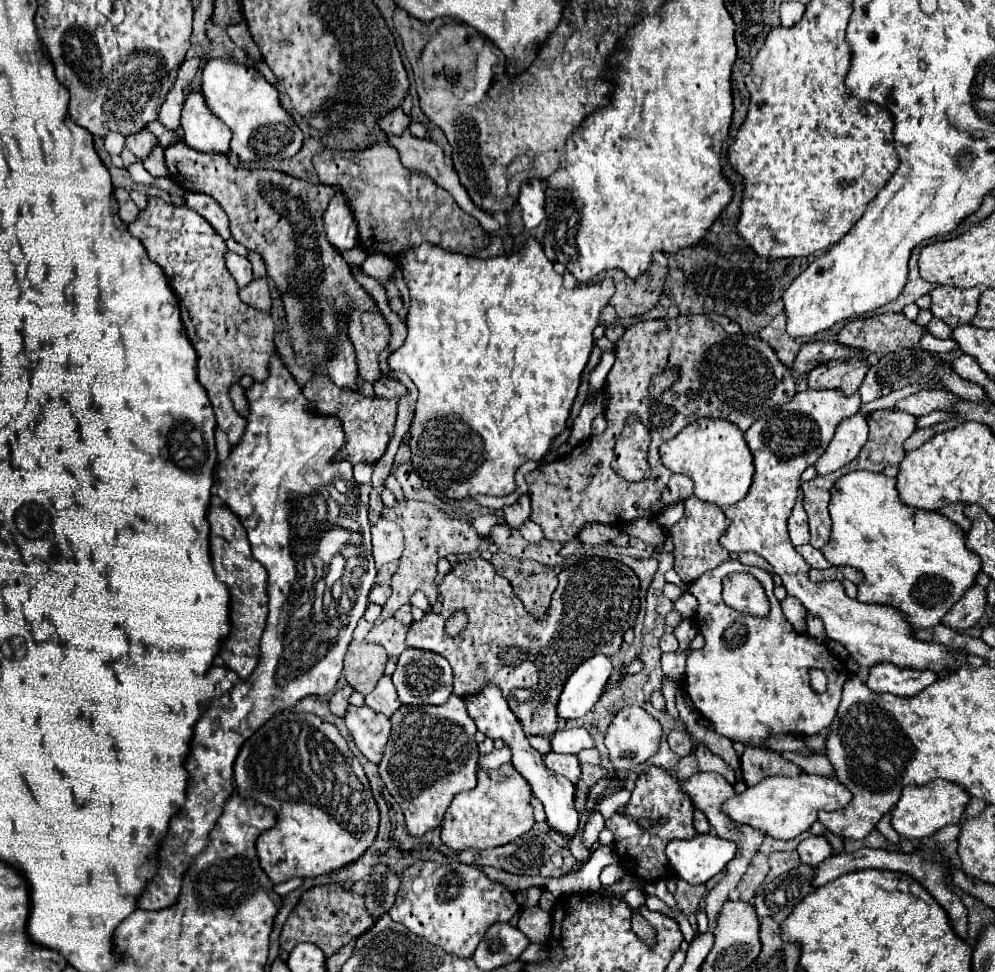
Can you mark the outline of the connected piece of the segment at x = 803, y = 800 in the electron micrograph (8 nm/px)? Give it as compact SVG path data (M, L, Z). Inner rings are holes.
M801 771L799 777L767 777L759 785L749 787L745 793L735 795L723 805L723 811L735 823L747 823L755 829L765 831L769 837L777 839L795 839L807 831L815 821L819 811L835 811L845 807L851 801L851 791L845 785L839 785L837 779L825 775L811 775Z

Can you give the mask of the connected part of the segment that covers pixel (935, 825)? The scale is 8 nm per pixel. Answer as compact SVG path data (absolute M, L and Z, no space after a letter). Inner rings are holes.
M933 781L925 787L905 787L901 799L891 811L891 825L901 835L901 839L925 839L935 835L949 823L957 823L963 817L969 795L963 787L947 781Z

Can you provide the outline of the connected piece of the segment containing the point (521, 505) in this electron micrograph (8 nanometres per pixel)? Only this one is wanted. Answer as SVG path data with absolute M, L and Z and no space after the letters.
M521 495L519 501L515 505L509 505L509 507L503 507L503 517L507 521L507 525L511 527L519 527L523 525L531 515L531 499L529 495Z

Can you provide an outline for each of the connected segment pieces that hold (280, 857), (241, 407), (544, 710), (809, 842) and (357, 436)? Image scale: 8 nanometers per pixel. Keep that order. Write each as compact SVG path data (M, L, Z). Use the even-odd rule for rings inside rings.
M283 711L283 713L277 713L275 717L271 717L263 727L259 727L245 743L243 743L243 749L239 751L237 759L235 759L235 789L239 795L243 797L249 797L265 807L271 807L277 815L277 823L275 827L263 831L255 843L257 847L257 855L259 855L259 863L265 871L265 875L273 881L273 883L283 883L287 879L293 879L293 877L313 877L313 875L323 875L323 873L329 873L333 869L339 869L351 861L355 861L375 839L377 835L377 827L379 827L379 811L377 811L377 805L373 801L373 795L371 795L371 787L369 787L369 781L363 773L363 767L359 765L359 761L355 759L355 755L349 751L347 747L347 741L341 737L341 733L337 731L335 725L323 721L321 717L313 715L313 713L297 713L297 711Z
M233 385L233 387L231 387L231 401L233 401L235 409L237 409L243 417L249 417L251 405L249 405L249 399L247 399L245 389L243 389L241 385Z
M481 557L461 561L461 563L457 563L457 565L451 569L451 573L445 575L443 583L439 585L439 599L441 599L441 603L443 603L443 611L441 611L439 615L435 615L435 613L429 611L429 613L425 613L425 617L423 617L421 621L413 621L411 627L407 629L405 643L409 648L433 651L433 653L439 653L439 655L443 655L445 659L449 659L449 663L451 663L451 667L453 667L453 671L455 671L455 681L453 681L453 689L455 689L453 693L455 693L455 695L459 695L459 697L469 697L471 693L477 693L479 689L483 689L483 685L493 683L493 685L497 685L497 687L501 689L505 701L509 703L509 709L511 709L511 711L515 713L515 717L521 721L525 735L545 735L545 737L549 737L549 735L553 735L553 733L557 731L557 727L559 727L557 705L559 705L559 693L561 693L561 689L563 689L563 685L565 685L565 681L567 681L567 677L569 677L569 675L571 675L571 673L573 673L573 671L575 671L587 657L597 655L597 653L613 655L615 651L619 651L619 647L621 647L621 643L623 643L623 635L625 635L625 631L627 631L629 627L635 625L637 613L639 613L639 603L641 603L641 601L639 601L639 577L635 575L635 571L633 571L631 567L627 567L625 563L615 561L615 559L603 559L603 557L583 559L583 561L579 561L577 565L563 569L563 571L559 573L559 581L561 581L561 599L555 599L555 601L551 603L553 611L559 611L559 613L547 613L545 621L535 621L535 619L531 619L531 615L525 611L525 607L523 607L523 603L519 601L519 597L515 597L511 583L509 583L505 577L497 575L495 569L493 569L493 565L491 565L489 561L483 561ZM457 609L463 609L463 611L469 615L469 625L467 625L467 629L465 629L459 637L447 637L447 633L445 633L445 619L447 619L449 615L453 615ZM559 617L561 617L561 647L553 647L553 645L555 645L555 637L553 637L555 631L557 631L557 641L559 641L559 627L553 627L553 625L559 625ZM529 635L539 637L539 641L531 643L531 641L529 641Z
M807 837L799 843L797 853L801 855L803 863L817 865L817 863L821 863L823 859L827 859L831 855L831 845L825 837Z
M315 373L303 387L303 395L311 403L311 411L319 413L323 417L339 417L343 423L343 433L345 433L345 445L343 449L335 455L335 461L349 461L353 465L357 463L369 463L373 465L379 461L379 457L385 453L393 429L395 429L395 419L397 419L397 403L379 399L379 397L363 397L361 393L339 389L325 373Z

